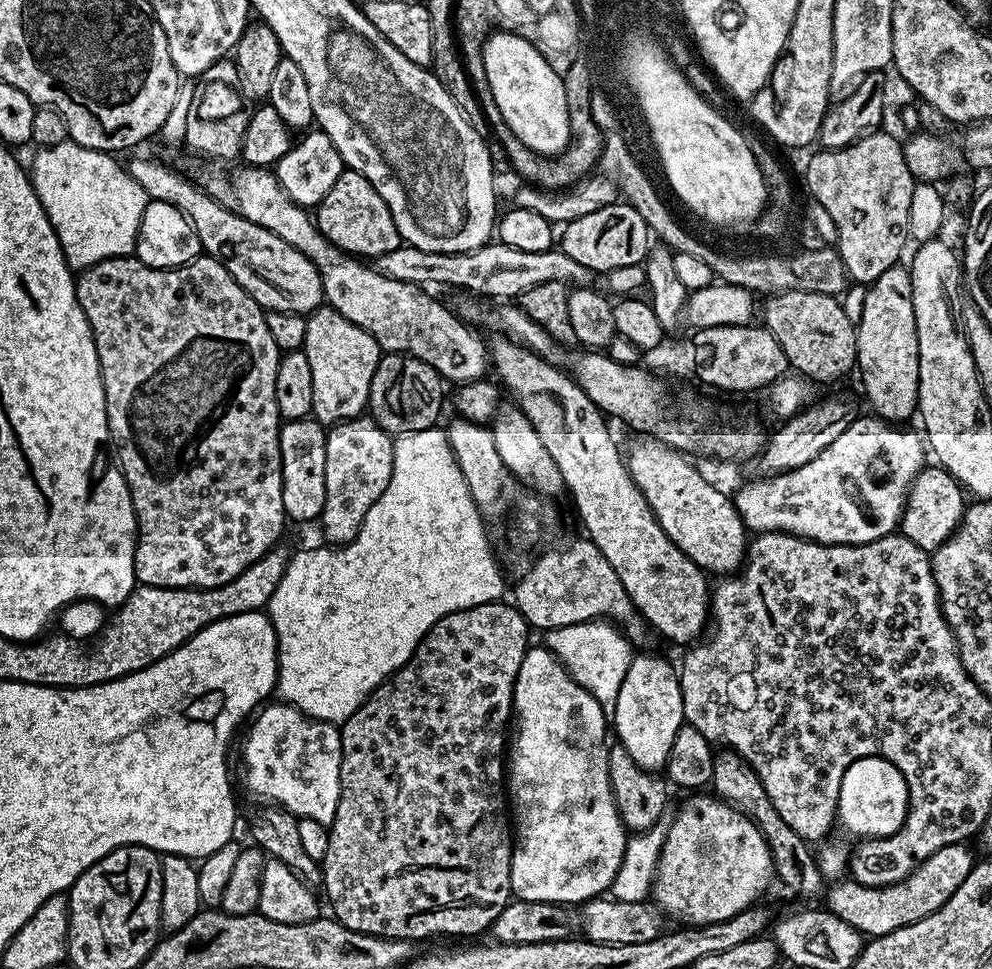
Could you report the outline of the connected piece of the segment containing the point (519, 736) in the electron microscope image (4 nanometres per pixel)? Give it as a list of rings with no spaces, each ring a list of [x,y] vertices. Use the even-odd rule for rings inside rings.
[[[536,646],[529,647],[528,653],[526,653],[522,658],[522,662],[518,666],[518,678],[514,682],[514,690],[512,691],[512,710],[514,713],[514,728],[516,724],[516,737],[514,737],[513,740],[511,737],[510,747],[506,752],[506,796],[510,801],[510,816],[514,821],[514,847],[512,850],[512,865],[510,866],[510,882],[512,883],[513,897],[518,900],[529,900],[530,902],[550,902],[551,904],[562,904],[565,906],[580,906],[589,900],[603,897],[612,887],[614,878],[618,874],[618,866],[622,866],[622,858],[624,857],[624,851],[628,845],[629,837],[629,833],[626,831],[624,823],[620,818],[618,818],[618,810],[614,806],[614,794],[611,790],[610,774],[608,773],[608,750],[610,744],[609,741],[604,741],[607,736],[610,736],[609,721],[608,724],[604,721],[607,720],[606,713],[602,710],[600,703],[598,703],[598,701],[596,701],[585,688],[578,686],[578,682],[574,682],[574,678],[566,669],[564,669],[560,659],[558,659],[558,657],[546,646],[540,646],[540,648],[536,648]]]

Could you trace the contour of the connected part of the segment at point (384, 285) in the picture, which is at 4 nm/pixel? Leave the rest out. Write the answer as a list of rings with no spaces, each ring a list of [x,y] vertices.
[[[244,166],[241,167],[241,172],[236,172],[233,176],[215,176],[212,172],[204,172],[198,177],[198,183],[201,188],[204,189],[205,192],[208,193],[210,198],[214,198],[223,206],[223,208],[228,208],[234,213],[236,216],[241,216],[242,218],[246,218],[250,222],[254,222],[258,226],[262,226],[266,230],[270,230],[274,234],[278,234],[278,238],[282,238],[282,242],[290,242],[290,246],[294,246],[299,250],[302,255],[306,258],[310,258],[310,262],[315,268],[317,268],[320,272],[320,277],[322,278],[322,282],[324,283],[324,298],[325,301],[331,307],[334,307],[338,310],[338,314],[342,314],[350,323],[357,324],[359,328],[362,330],[366,330],[375,340],[377,340],[380,344],[381,349],[385,353],[388,354],[403,354],[405,356],[413,356],[414,358],[418,358],[422,362],[426,362],[430,367],[434,369],[435,372],[440,373],[441,377],[445,381],[451,382],[451,380],[456,380],[455,383],[457,385],[466,384],[473,380],[481,379],[485,375],[484,371],[489,371],[490,368],[490,352],[489,349],[480,342],[479,338],[475,336],[474,333],[471,332],[469,325],[465,323],[465,321],[461,320],[459,316],[456,315],[455,311],[451,307],[447,308],[444,304],[439,304],[438,301],[435,300],[434,297],[431,296],[431,291],[425,290],[419,284],[411,284],[410,282],[402,282],[401,280],[395,280],[394,278],[390,278],[386,274],[382,274],[381,272],[376,271],[375,267],[366,265],[367,263],[361,262],[359,259],[353,258],[349,253],[342,252],[340,249],[336,248],[332,245],[332,243],[327,240],[324,235],[320,232],[319,228],[316,227],[315,219],[310,215],[309,209],[301,208],[299,204],[290,199],[287,194],[282,190],[279,182],[276,180],[275,171],[269,170],[268,168],[257,168],[255,166]]]

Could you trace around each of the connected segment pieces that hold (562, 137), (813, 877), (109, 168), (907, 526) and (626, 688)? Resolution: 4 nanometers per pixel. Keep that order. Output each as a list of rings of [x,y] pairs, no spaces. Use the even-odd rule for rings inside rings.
[[[499,30],[484,43],[484,69],[503,127],[514,130],[530,150],[543,156],[559,156],[574,135],[566,106],[564,76],[554,71],[526,38]]]
[[[731,750],[717,751],[710,784],[715,795],[727,804],[731,804],[733,808],[744,812],[760,828],[760,833],[764,835],[770,846],[772,870],[777,881],[781,880],[790,891],[797,892],[800,896],[816,896],[820,891],[820,895],[825,891],[826,878],[820,873],[813,849],[808,849],[811,848],[809,841],[803,840],[801,836],[794,834],[794,830],[790,830],[790,826],[786,826],[782,814],[774,810],[758,774],[748,761]]]
[[[70,139],[35,154],[32,168],[30,164],[32,188],[46,210],[50,226],[54,226],[54,234],[58,234],[68,267],[83,270],[103,260],[133,255],[149,198],[127,167],[119,164],[113,153],[90,150]]]
[[[925,466],[908,486],[908,497],[898,525],[899,535],[914,542],[914,546],[918,546],[923,552],[931,554],[952,537],[952,533],[960,525],[960,519],[964,517],[965,507],[966,493],[959,482],[944,468]]]
[[[633,655],[622,690],[618,690],[614,719],[615,739],[629,752],[630,758],[644,769],[663,769],[676,735],[686,724],[677,669],[660,656]]]

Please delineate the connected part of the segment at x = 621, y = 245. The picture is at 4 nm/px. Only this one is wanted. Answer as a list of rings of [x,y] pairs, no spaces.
[[[617,202],[610,206],[602,206],[602,210],[594,210],[594,214],[586,214],[582,218],[572,220],[563,225],[564,237],[559,237],[559,251],[565,252],[578,266],[586,266],[594,274],[607,274],[610,270],[618,270],[618,266],[634,266],[644,264],[645,256],[650,251],[650,233],[642,214],[634,210],[627,202]]]

